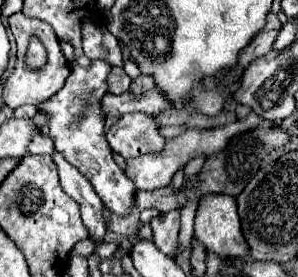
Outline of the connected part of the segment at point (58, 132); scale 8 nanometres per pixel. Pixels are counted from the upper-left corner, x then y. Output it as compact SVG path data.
M95 59L89 67L73 65L71 75L67 77L65 85L51 95L51 99L37 105L41 113L49 117L49 137L53 139L53 145L57 151L65 155L65 159L75 165L95 187L97 195L117 215L125 215L133 207L133 183L123 175L121 167L113 161L111 149L105 141L103 131L103 109L101 99L107 95L107 75L111 73L111 63Z

